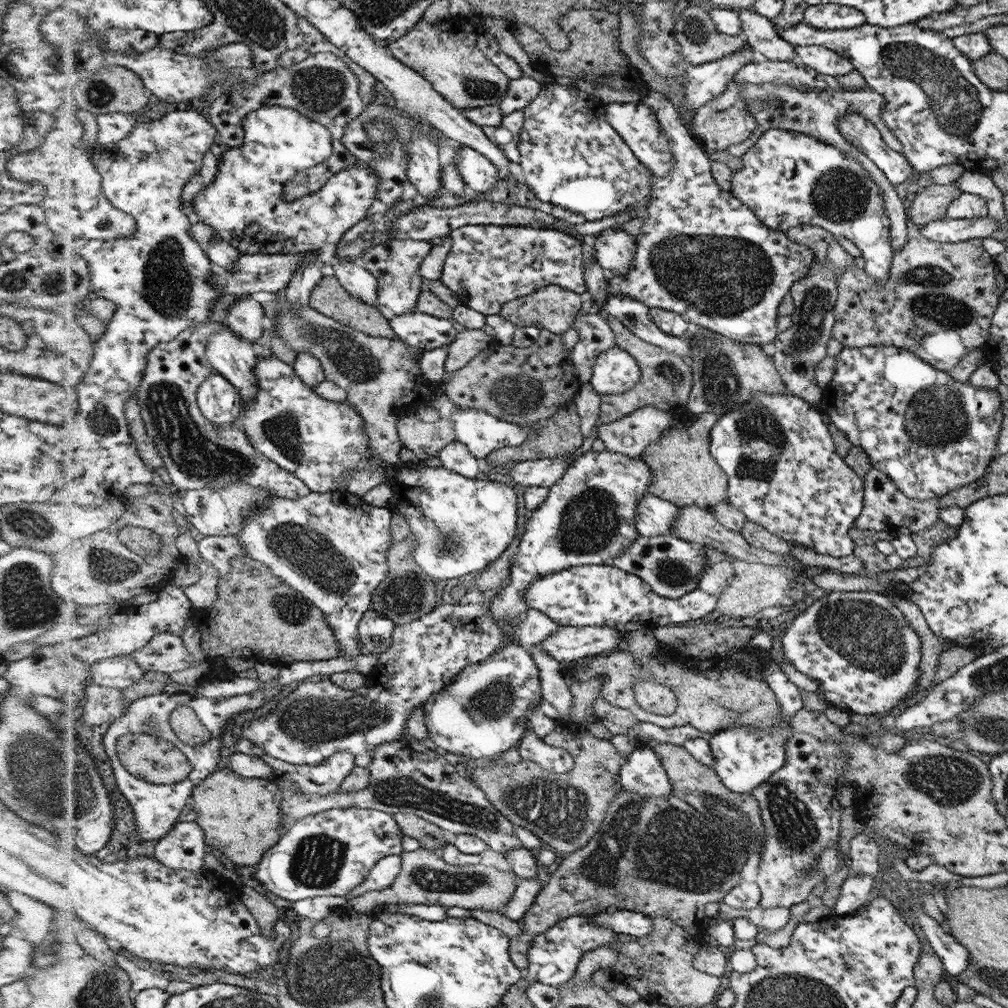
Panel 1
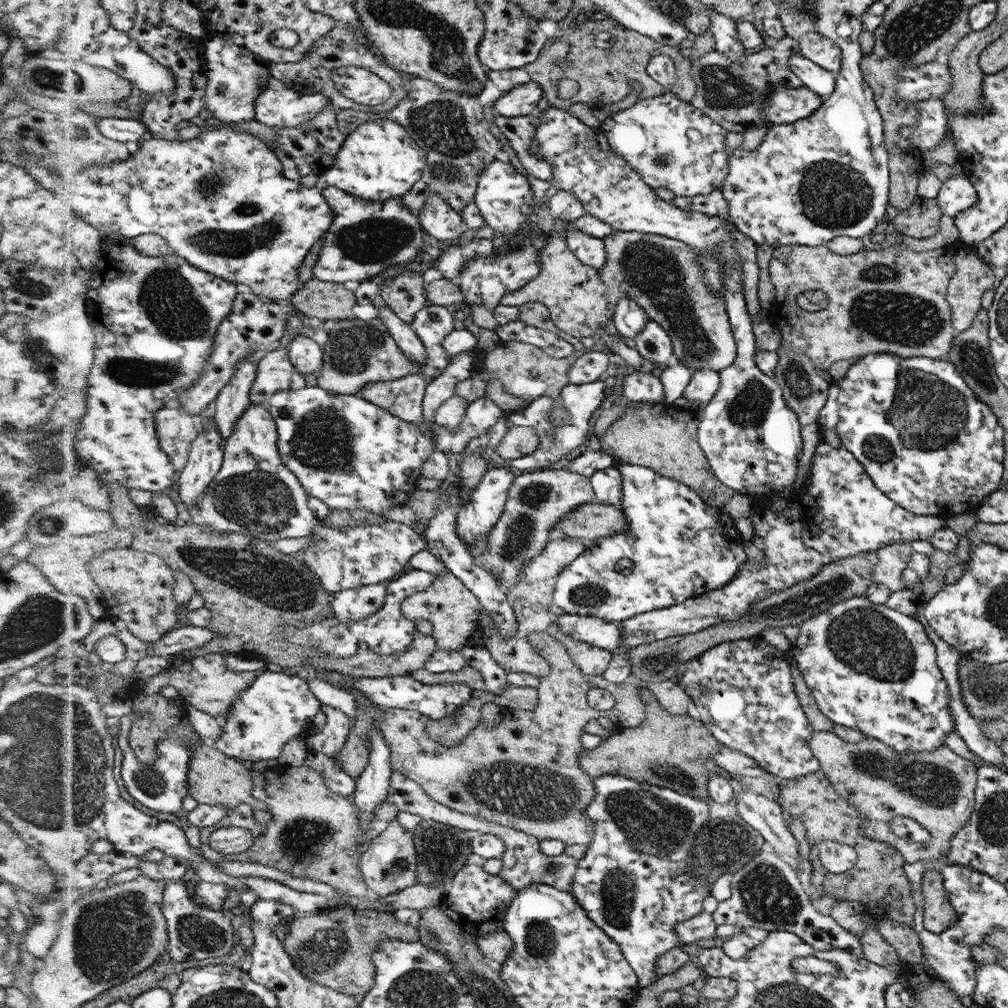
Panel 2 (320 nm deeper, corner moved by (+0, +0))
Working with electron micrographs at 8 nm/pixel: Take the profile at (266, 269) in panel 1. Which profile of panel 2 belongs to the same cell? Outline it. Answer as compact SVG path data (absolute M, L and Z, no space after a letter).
M336 186L326 187L324 197L327 198L328 207L332 209L332 213L336 213L336 216L330 230L324 236L324 245L312 270L314 278L317 280L342 284L348 281L362 283L379 275L391 266L414 263L418 252L425 249L426 232L423 225L420 224L419 216L404 205L401 197L391 198L386 203L368 202L368 200L362 200L359 197L348 196L348 192L343 192Z

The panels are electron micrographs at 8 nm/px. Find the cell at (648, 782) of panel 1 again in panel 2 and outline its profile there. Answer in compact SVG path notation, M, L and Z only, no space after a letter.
M614 772L596 777L594 785L596 796L586 813L595 821L595 838L583 848L584 858L579 860L570 893L587 915L620 945L637 973L639 988L648 988L660 977L656 974L659 956L680 945L676 924L702 913L702 902L711 895L712 886L704 879L695 877L692 871L684 872L693 864L691 850L700 831L711 822L708 801Z

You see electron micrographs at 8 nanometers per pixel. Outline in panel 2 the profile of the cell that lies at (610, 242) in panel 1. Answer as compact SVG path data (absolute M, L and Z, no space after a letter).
M629 297L619 300L614 308L612 319L619 336L632 345L640 332L647 326L650 317L638 301Z

